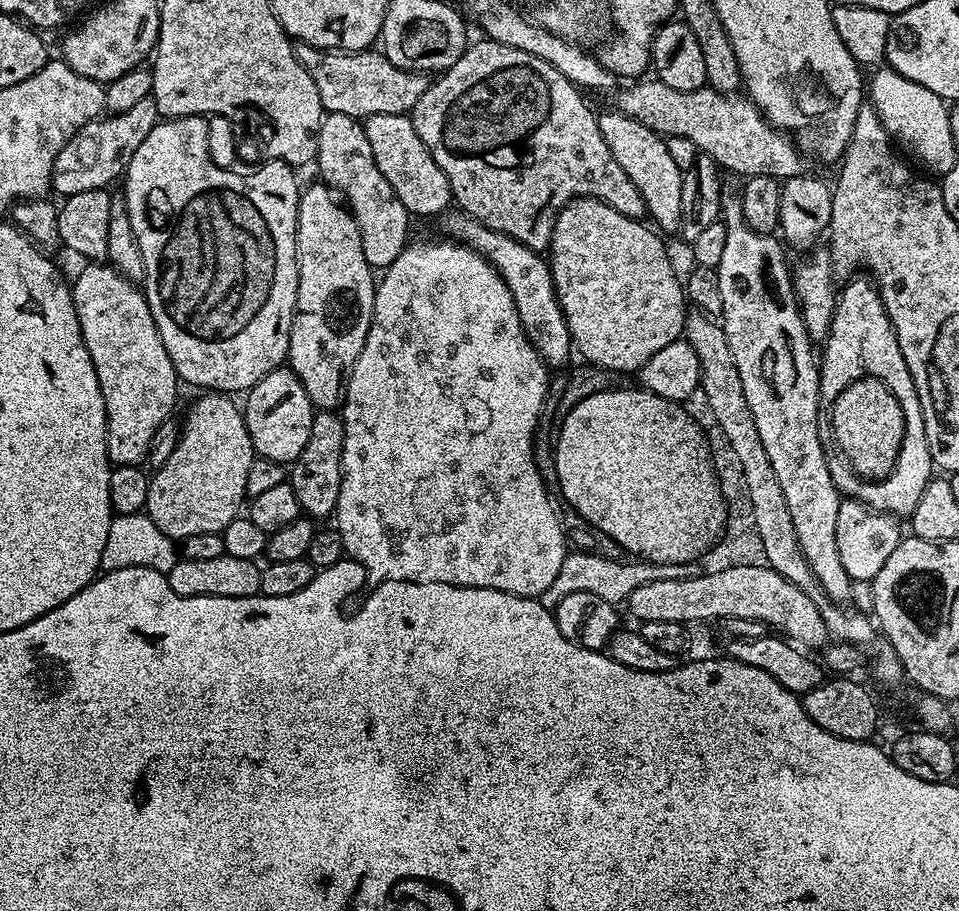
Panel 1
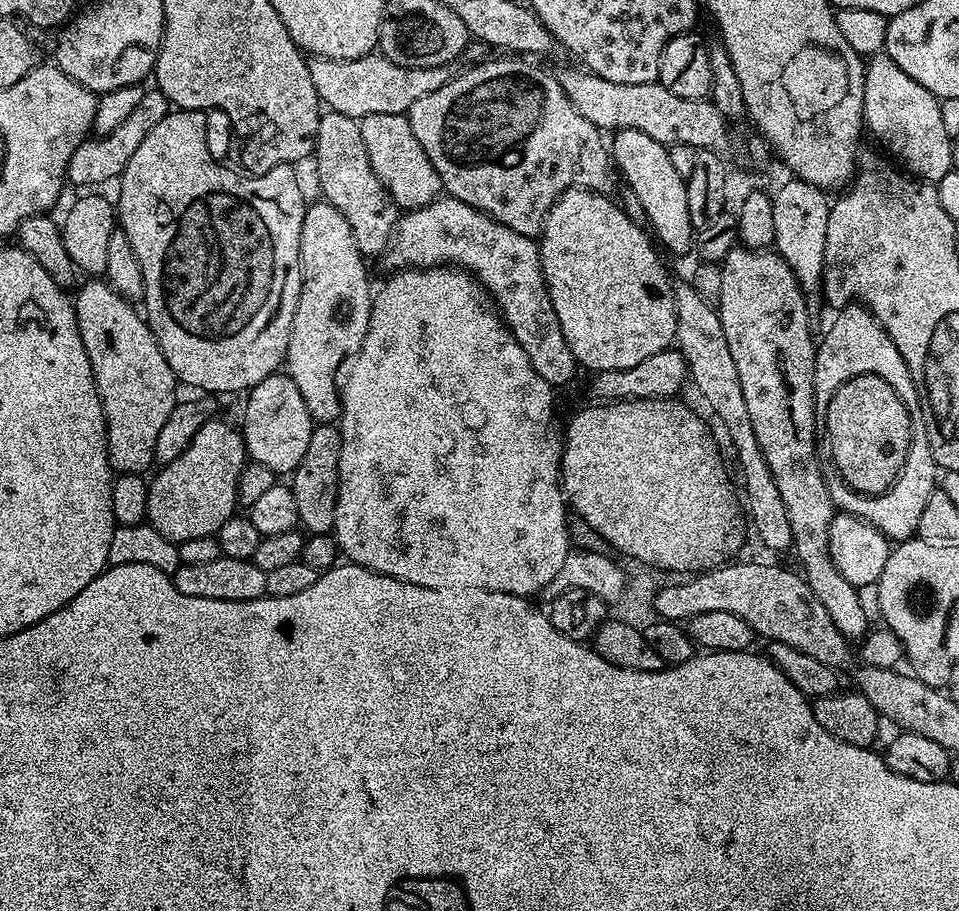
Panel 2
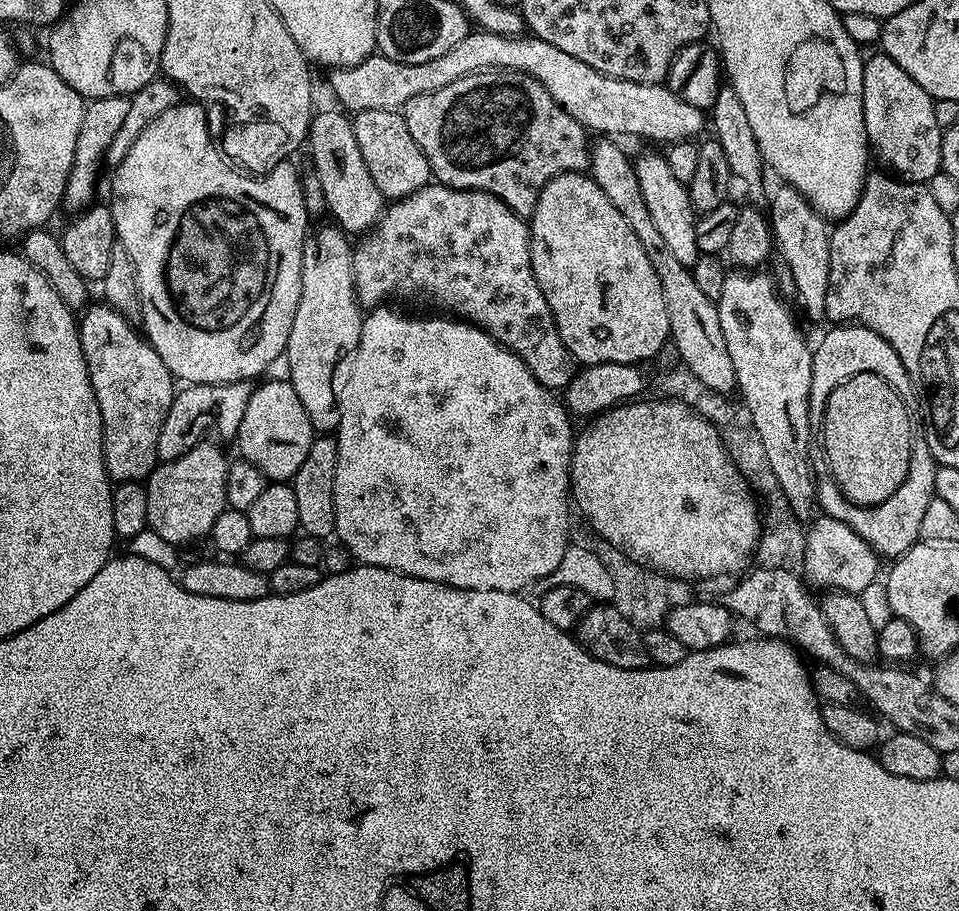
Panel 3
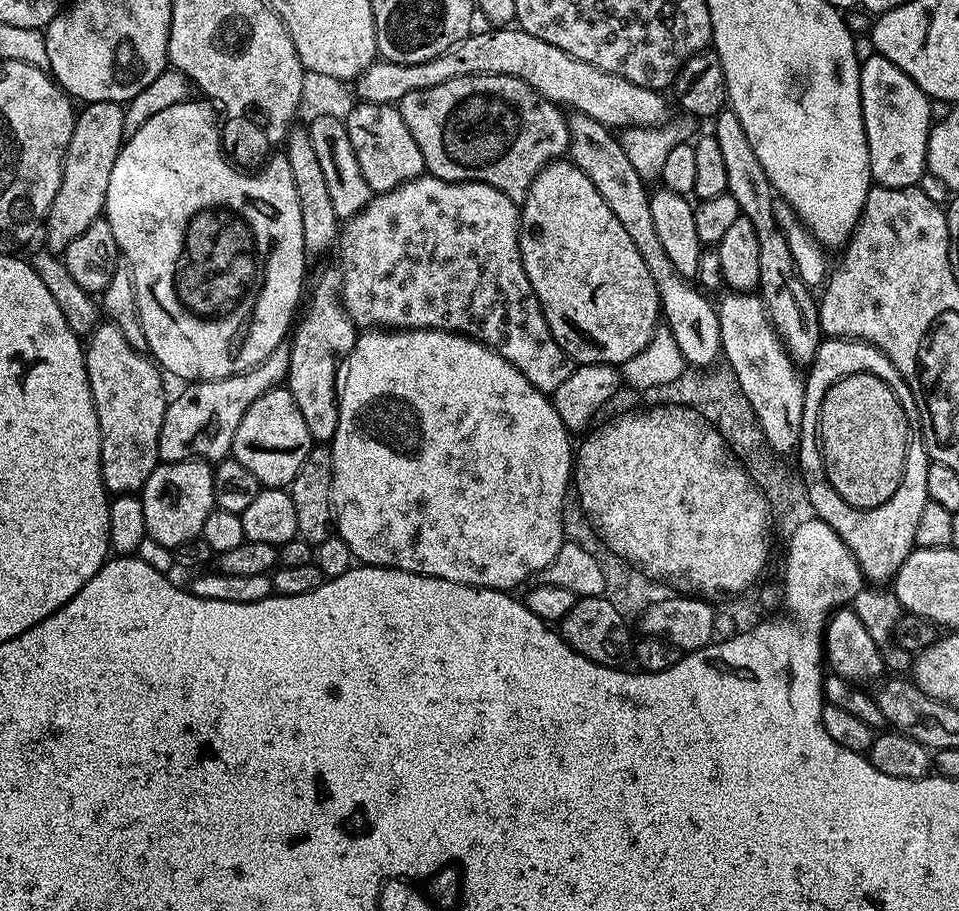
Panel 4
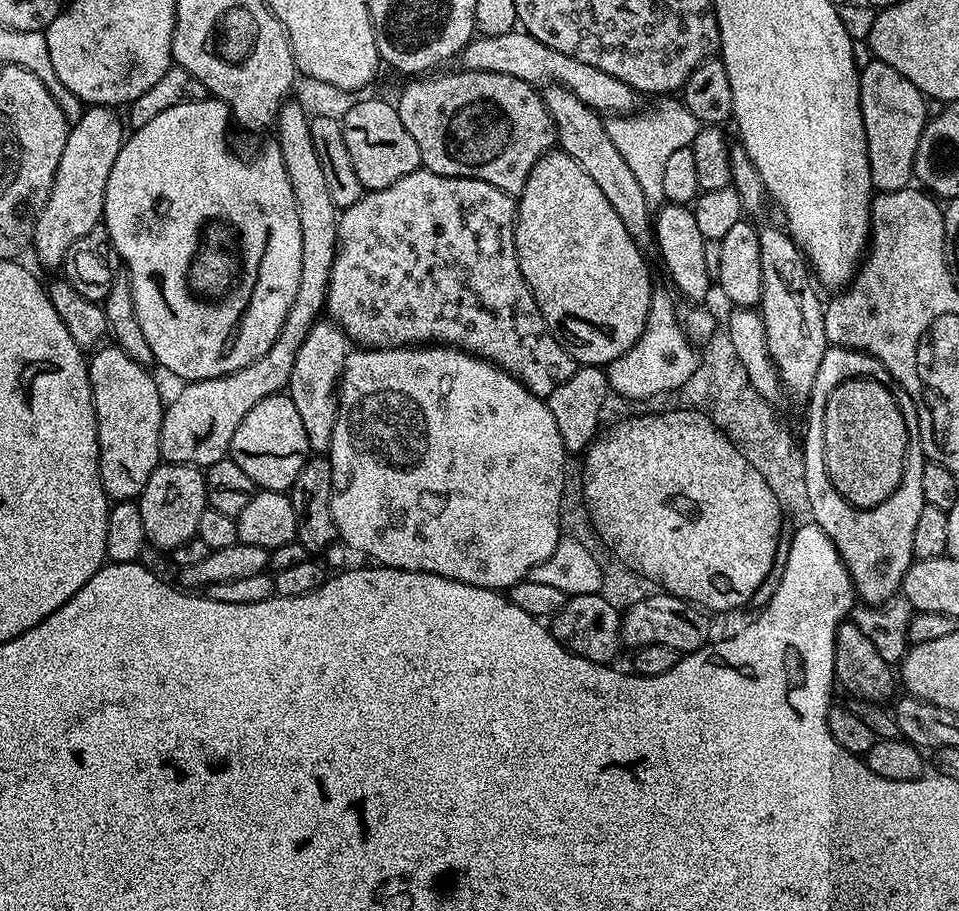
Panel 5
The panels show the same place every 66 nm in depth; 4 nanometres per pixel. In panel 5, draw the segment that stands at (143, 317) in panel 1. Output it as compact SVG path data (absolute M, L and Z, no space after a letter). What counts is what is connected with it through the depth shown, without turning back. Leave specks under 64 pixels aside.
M117 346L97 347L88 360L88 377L92 387L92 405L96 411L96 433L100 451L100 477L104 493L109 501L135 501L142 494L150 474L161 464L160 431L164 417L165 401L160 401L160 388L149 369L134 361L128 353Z

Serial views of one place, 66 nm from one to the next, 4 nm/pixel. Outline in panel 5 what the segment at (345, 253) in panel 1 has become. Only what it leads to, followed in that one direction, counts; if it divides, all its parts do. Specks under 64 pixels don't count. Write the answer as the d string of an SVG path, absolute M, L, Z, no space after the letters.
M317 322L310 334L306 334L302 346L298 346L298 356L294 358L294 370L290 370L290 382L286 389L286 395L292 399L298 415L302 417L309 449L316 454L327 453L332 446L338 418L340 375L344 372L344 360L350 351L347 334L334 322L327 323Z

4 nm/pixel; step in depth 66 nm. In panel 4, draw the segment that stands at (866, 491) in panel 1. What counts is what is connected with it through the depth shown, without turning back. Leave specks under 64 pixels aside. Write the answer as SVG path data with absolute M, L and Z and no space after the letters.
M833 336L821 339L820 345L806 368L804 376L804 401L802 402L802 434L800 435L800 472L804 475L804 484L808 487L808 504L813 508L815 519L826 522L848 543L856 559L862 562L862 571L869 581L888 582L895 577L902 562L914 550L916 539L914 530L918 530L918 518L922 515L922 506L926 506L928 491L926 478L930 457L924 445L924 435L920 432L918 402L902 374L892 376L896 388L900 388L898 402L905 410L908 427L908 449L905 456L905 472L901 484L890 495L884 505L874 509L858 509L848 505L838 491L828 481L824 472L823 454L820 449L820 408L826 392L840 379L859 372L869 372L882 379L884 372L892 372L894 362L880 348L857 338Z

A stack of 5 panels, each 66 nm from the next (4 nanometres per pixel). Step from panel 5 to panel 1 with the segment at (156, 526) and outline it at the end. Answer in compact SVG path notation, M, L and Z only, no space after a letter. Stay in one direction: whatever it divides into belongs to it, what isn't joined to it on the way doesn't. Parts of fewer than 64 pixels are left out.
M200 394L192 404L184 429L179 429L176 445L161 468L151 473L148 482L146 514L173 542L185 540L190 534L223 533L230 522L241 515L248 491L246 478L250 474L250 462L254 458L252 439L246 430L244 413L239 403L235 404L228 394Z

